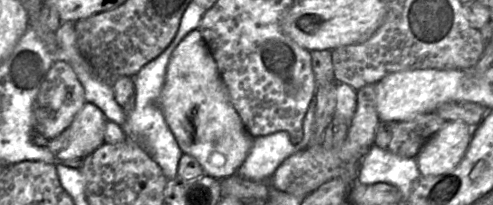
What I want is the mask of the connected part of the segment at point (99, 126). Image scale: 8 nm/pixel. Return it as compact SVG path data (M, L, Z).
M85 103L68 127L69 144L56 154L57 163L67 159L83 159L104 144L107 122L98 107Z

